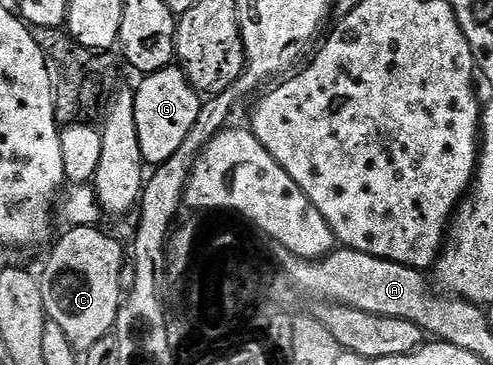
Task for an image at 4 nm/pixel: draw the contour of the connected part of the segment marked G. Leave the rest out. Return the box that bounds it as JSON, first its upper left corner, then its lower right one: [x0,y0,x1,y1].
[134,66,201,166]

